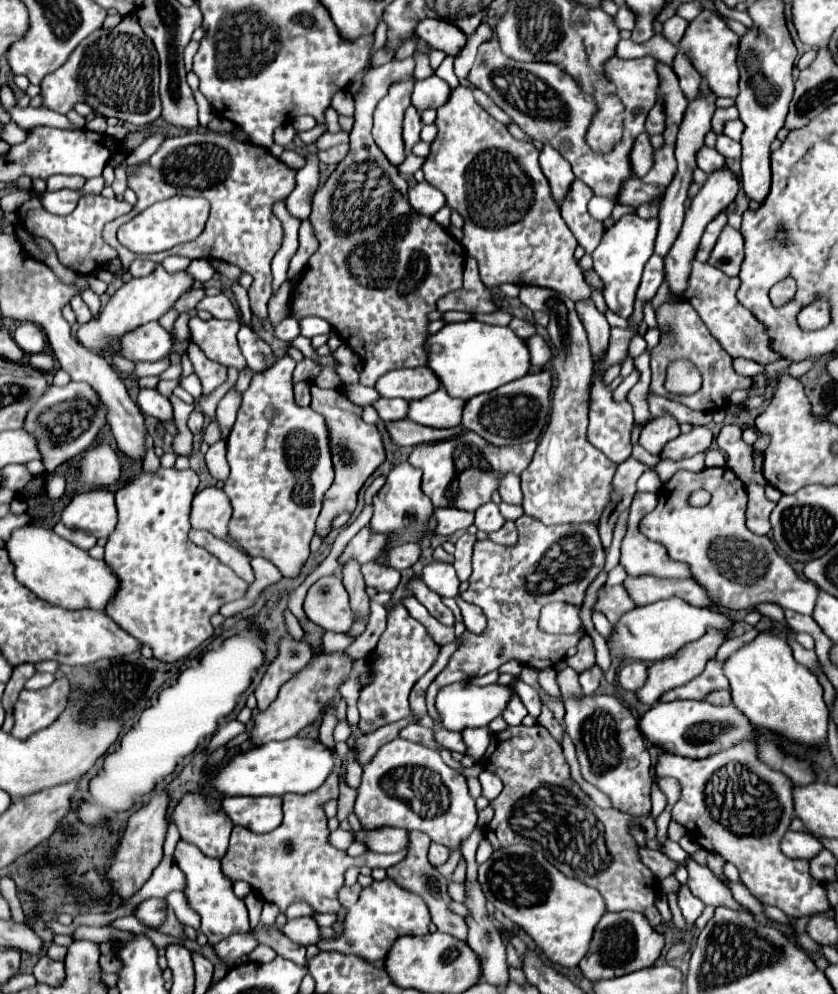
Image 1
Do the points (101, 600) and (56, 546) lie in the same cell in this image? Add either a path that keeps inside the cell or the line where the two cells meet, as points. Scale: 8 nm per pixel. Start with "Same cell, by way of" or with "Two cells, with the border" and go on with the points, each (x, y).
Same cell, by way of (60, 561)

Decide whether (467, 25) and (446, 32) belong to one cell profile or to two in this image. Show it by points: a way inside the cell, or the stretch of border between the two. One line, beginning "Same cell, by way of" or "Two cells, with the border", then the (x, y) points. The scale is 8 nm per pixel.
Two cells, with the border (451, 20), (459, 29), (461, 29), (463, 33), (466, 33), (466, 36), (469, 37)

